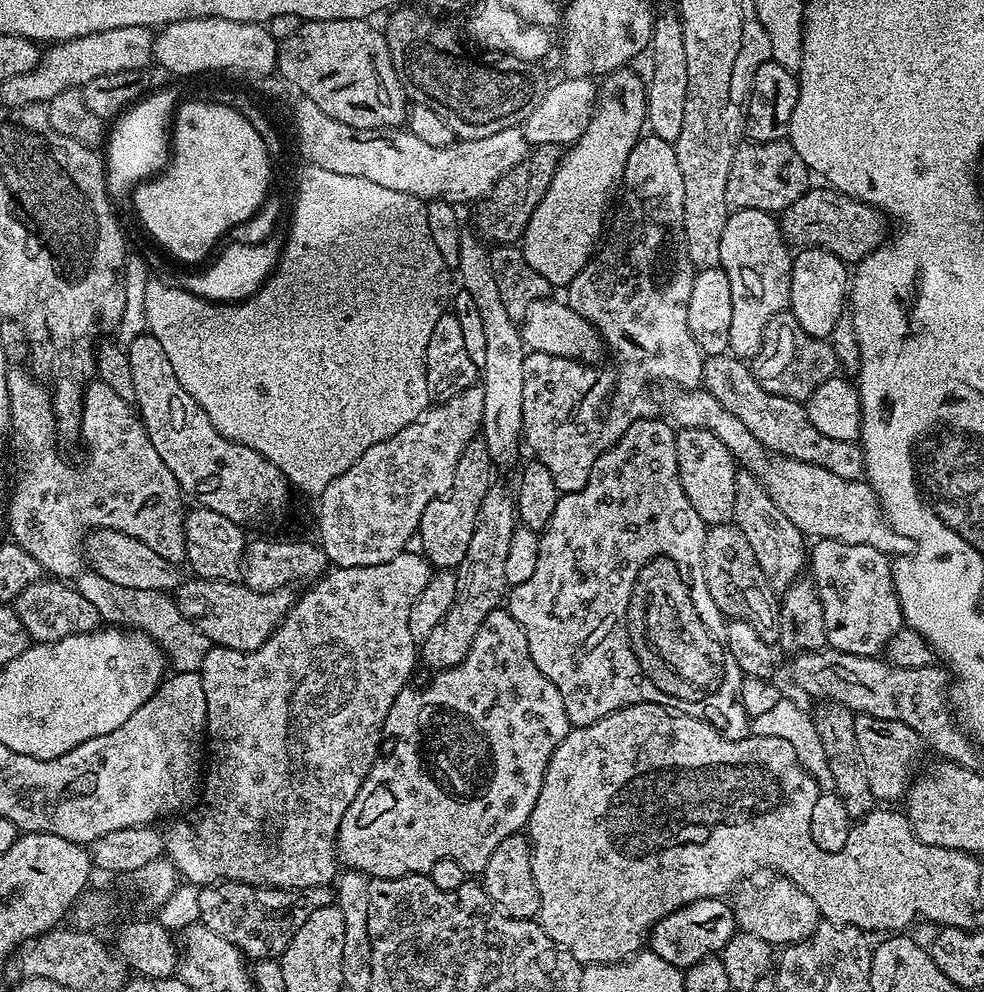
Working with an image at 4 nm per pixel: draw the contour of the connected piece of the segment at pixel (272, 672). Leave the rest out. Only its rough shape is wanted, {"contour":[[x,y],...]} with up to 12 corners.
{"contour":[[416,550],[212,646],[195,886],[323,888],[418,668]]}

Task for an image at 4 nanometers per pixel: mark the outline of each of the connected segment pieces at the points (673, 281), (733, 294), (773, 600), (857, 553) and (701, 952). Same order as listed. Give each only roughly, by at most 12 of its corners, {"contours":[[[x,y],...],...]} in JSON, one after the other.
{"contours":[[[641,135],[566,302],[597,366],[529,351],[523,439],[561,494],[701,387],[673,141]],[[729,211],[720,267],[734,302],[731,355],[756,356],[788,308],[780,221]],[[735,522],[705,531],[706,590],[728,620],[780,639],[777,589]],[[816,540],[827,647],[879,657],[904,624],[892,560]],[[702,898],[651,928],[650,951],[683,970],[737,931],[727,899]]]}

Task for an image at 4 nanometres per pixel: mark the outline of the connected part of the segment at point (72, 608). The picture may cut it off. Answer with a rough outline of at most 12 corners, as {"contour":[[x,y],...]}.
{"contour":[[41,578],[14,607],[29,641],[49,644],[102,624],[71,583]]}

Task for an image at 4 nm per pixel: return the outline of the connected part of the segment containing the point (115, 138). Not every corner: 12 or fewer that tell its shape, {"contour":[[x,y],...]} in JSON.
{"contour":[[152,90],[106,136],[113,201],[168,167],[174,93]]}

